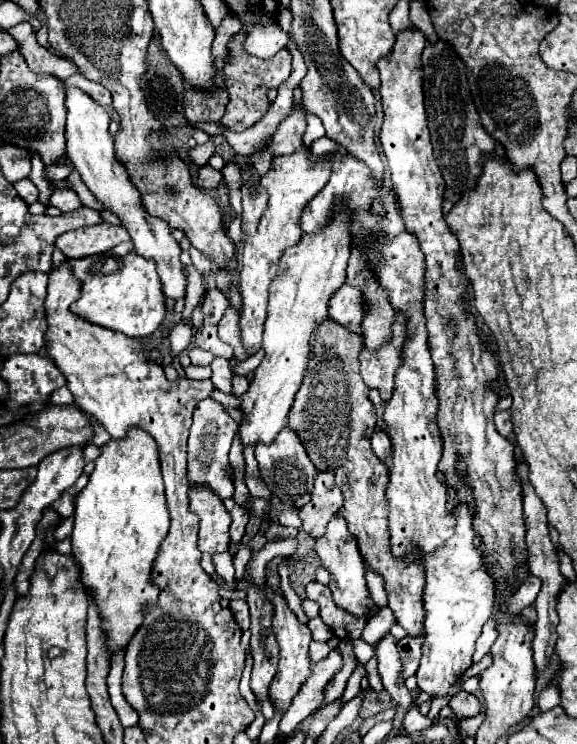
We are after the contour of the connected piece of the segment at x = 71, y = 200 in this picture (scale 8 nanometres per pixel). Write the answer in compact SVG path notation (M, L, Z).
M53 192L51 196L51 206L59 208L61 212L73 212L75 208L83 206L83 202L77 198L75 192Z

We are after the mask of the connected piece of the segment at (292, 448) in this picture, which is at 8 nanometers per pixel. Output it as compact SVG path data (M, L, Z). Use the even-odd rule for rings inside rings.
M285 426L271 444L257 444L255 446L255 458L259 462L261 478L269 486L271 494L281 500L281 504L301 508L303 504L309 502L309 496L311 496L311 490L313 490L313 480L317 476L317 468L309 460L307 452L305 452L305 446L301 444L295 430Z

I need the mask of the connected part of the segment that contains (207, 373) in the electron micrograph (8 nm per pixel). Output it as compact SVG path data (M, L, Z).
M191 364L191 366L185 368L185 372L193 380L207 380L207 378L211 378L211 368L209 366L193 366Z

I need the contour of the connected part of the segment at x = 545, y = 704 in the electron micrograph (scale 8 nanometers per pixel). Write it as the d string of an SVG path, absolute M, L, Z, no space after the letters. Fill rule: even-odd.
M553 680L553 684L541 692L537 704L541 710L551 710L557 706L557 700L559 700L559 696L557 696L557 688L555 688L555 680Z

